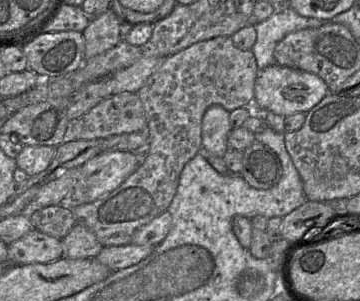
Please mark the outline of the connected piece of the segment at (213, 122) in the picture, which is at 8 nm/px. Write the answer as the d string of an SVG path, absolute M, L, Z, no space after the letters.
M220 105L210 106L202 119L202 151L222 157L228 150L227 138L233 129L230 112Z

